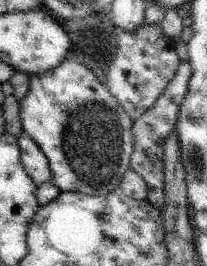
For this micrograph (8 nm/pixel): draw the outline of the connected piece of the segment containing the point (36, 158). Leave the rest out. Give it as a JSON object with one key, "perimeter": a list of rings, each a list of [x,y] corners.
{"perimeter":[[[23,134],[18,139],[20,147],[21,163],[29,177],[37,184],[49,182],[52,178],[47,156],[39,149],[39,146],[30,135]]]}

